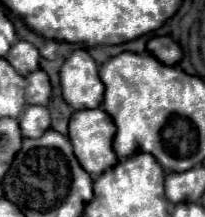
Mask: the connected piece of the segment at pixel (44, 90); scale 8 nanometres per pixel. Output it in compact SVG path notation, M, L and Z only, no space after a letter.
M35 70L27 76L27 104L47 104L51 96L49 76L43 70Z

